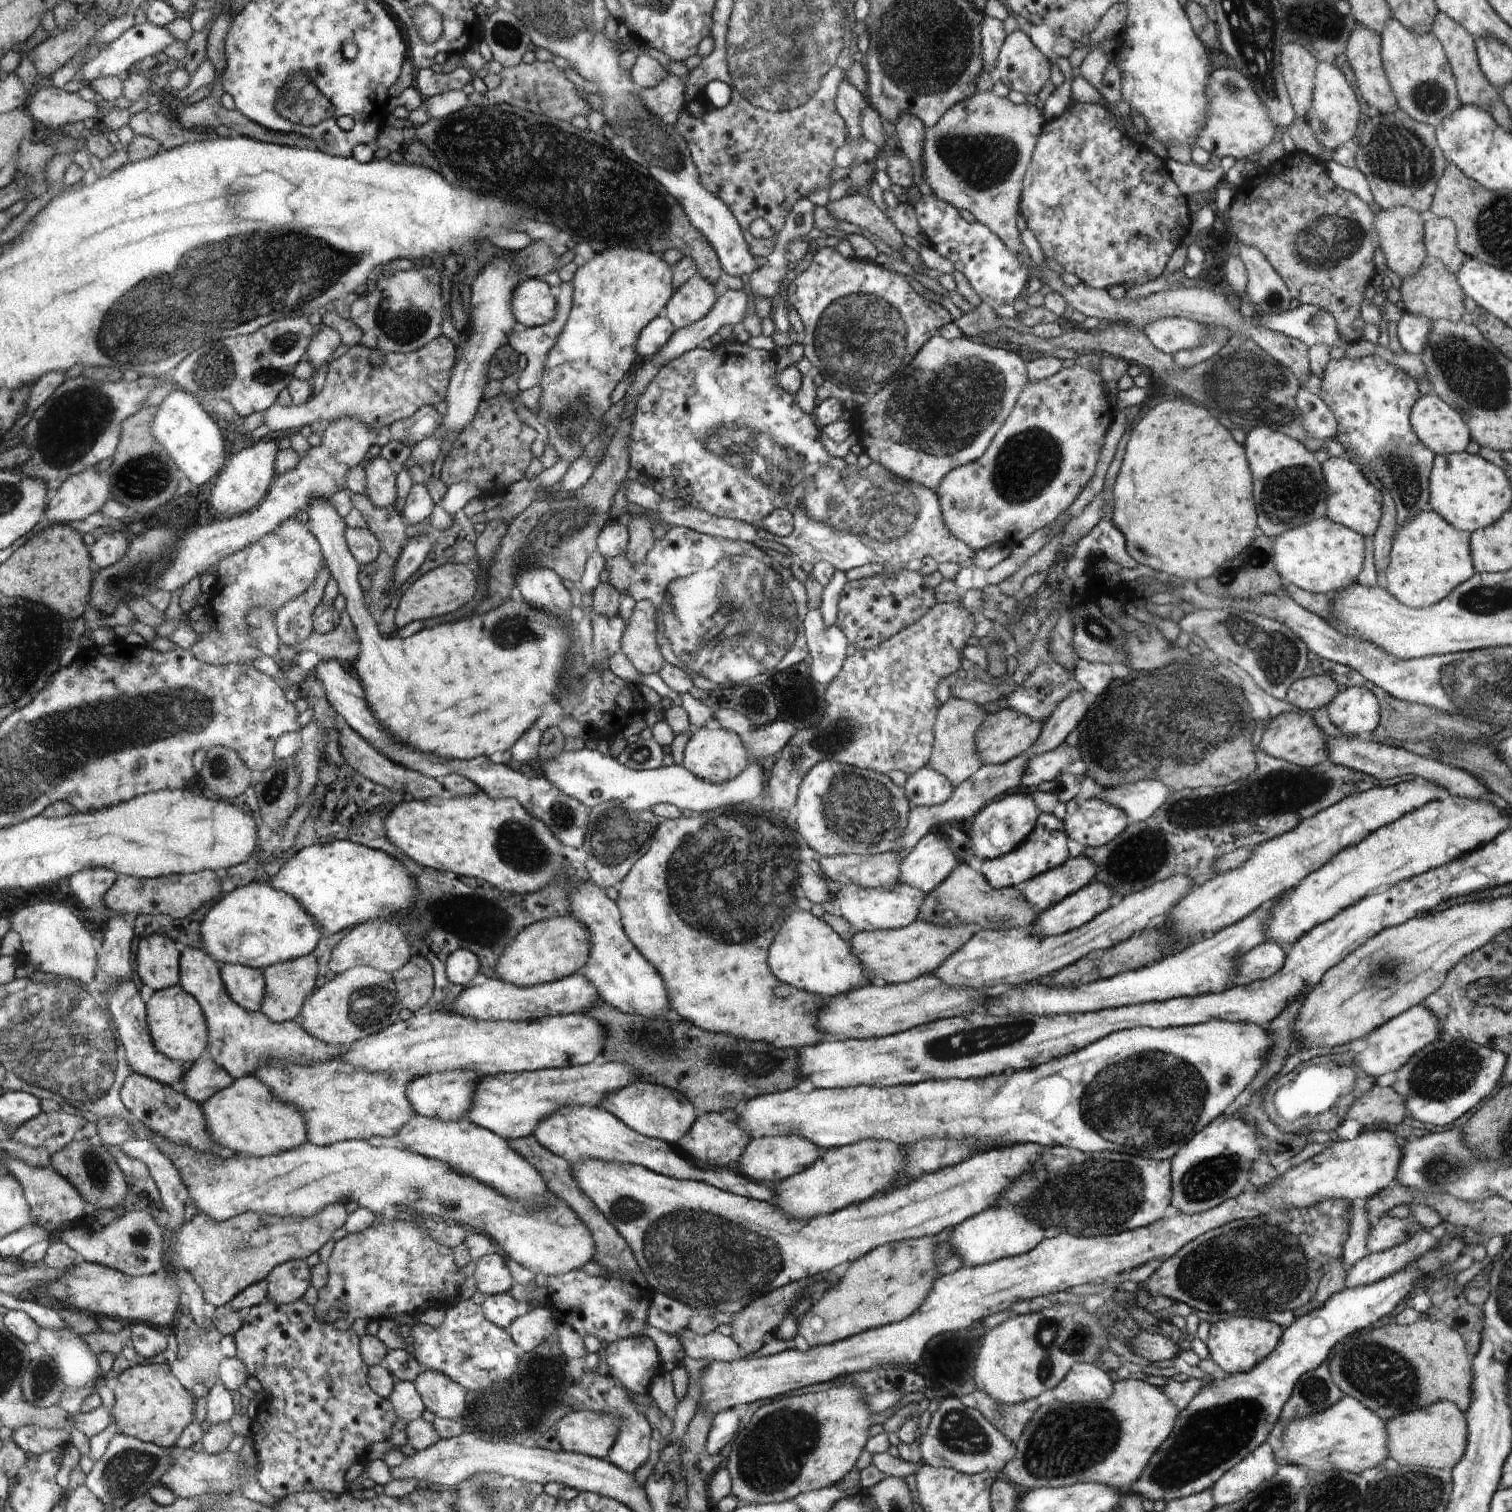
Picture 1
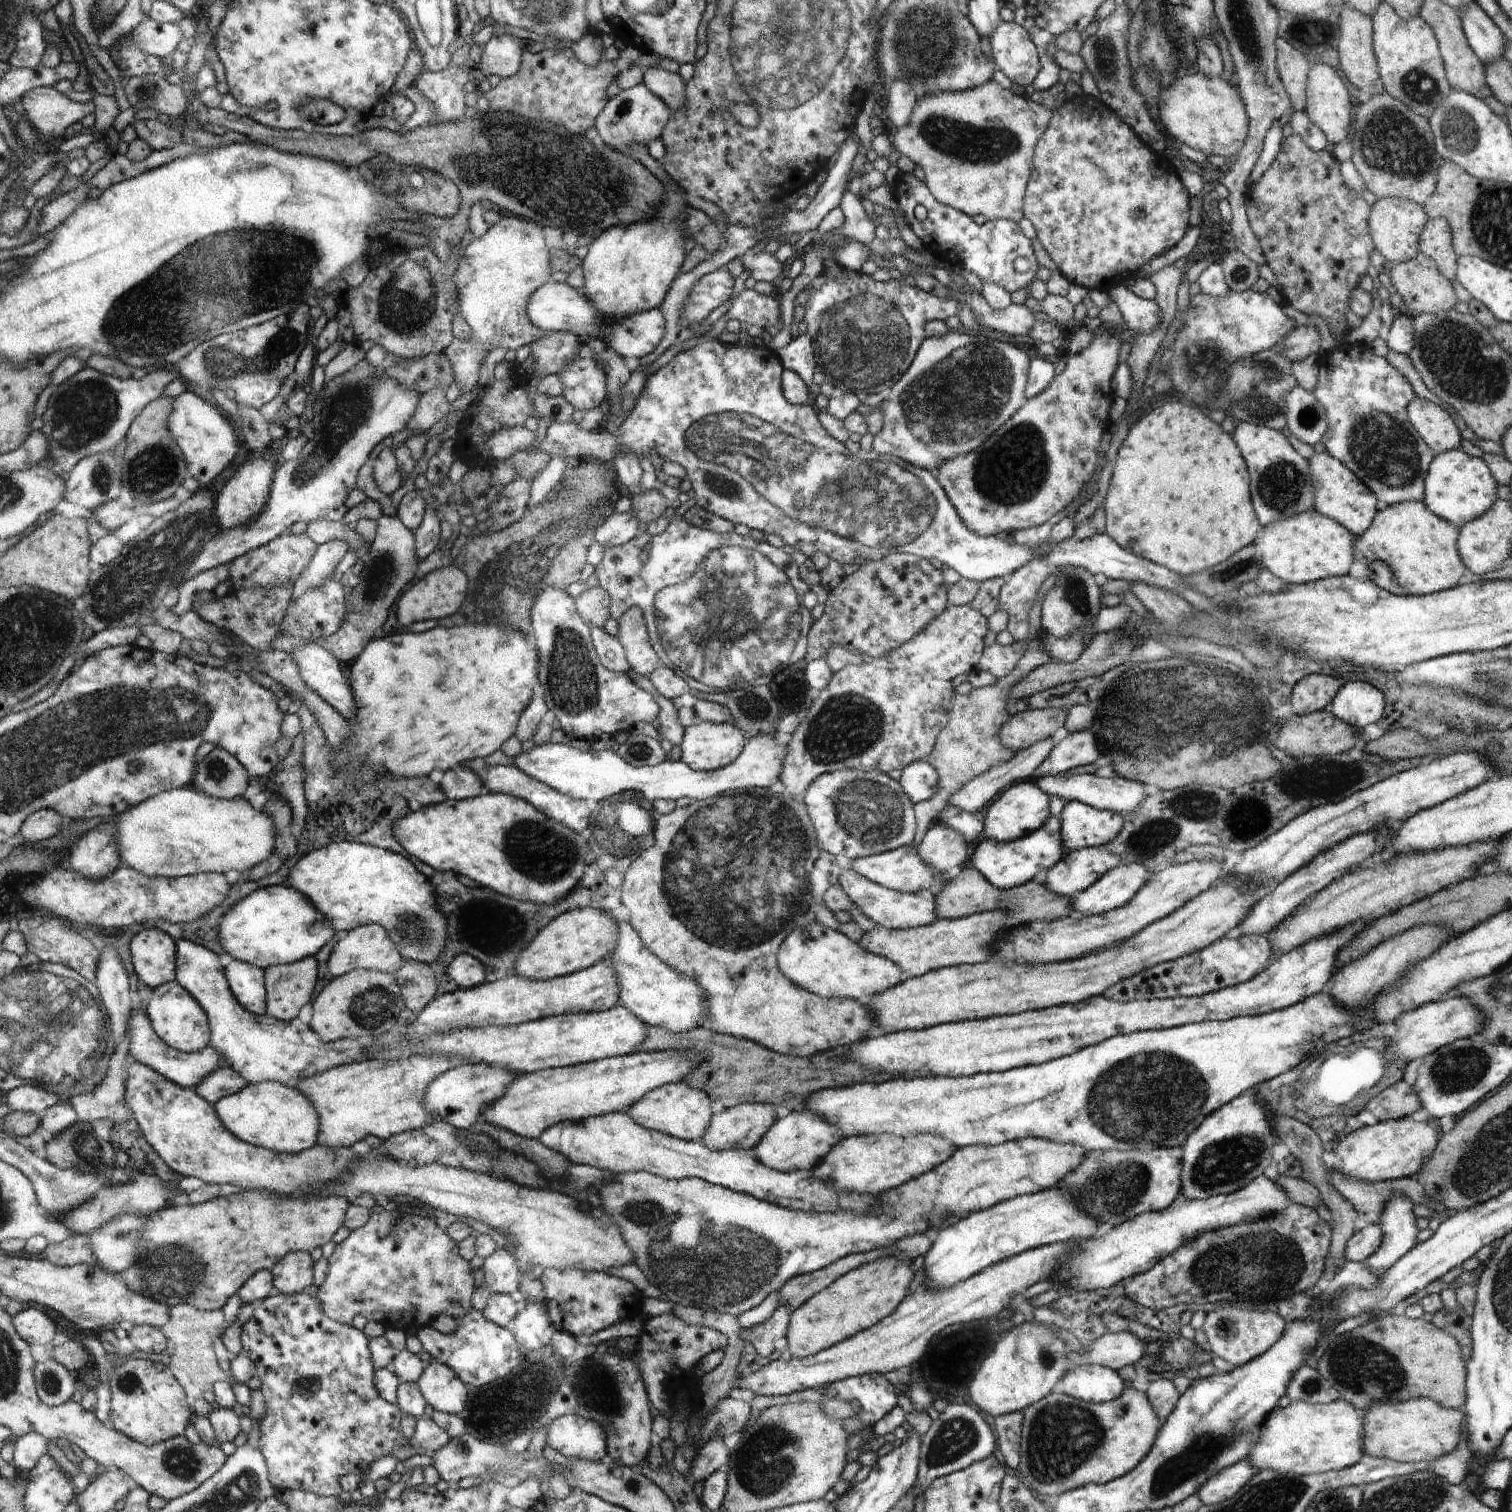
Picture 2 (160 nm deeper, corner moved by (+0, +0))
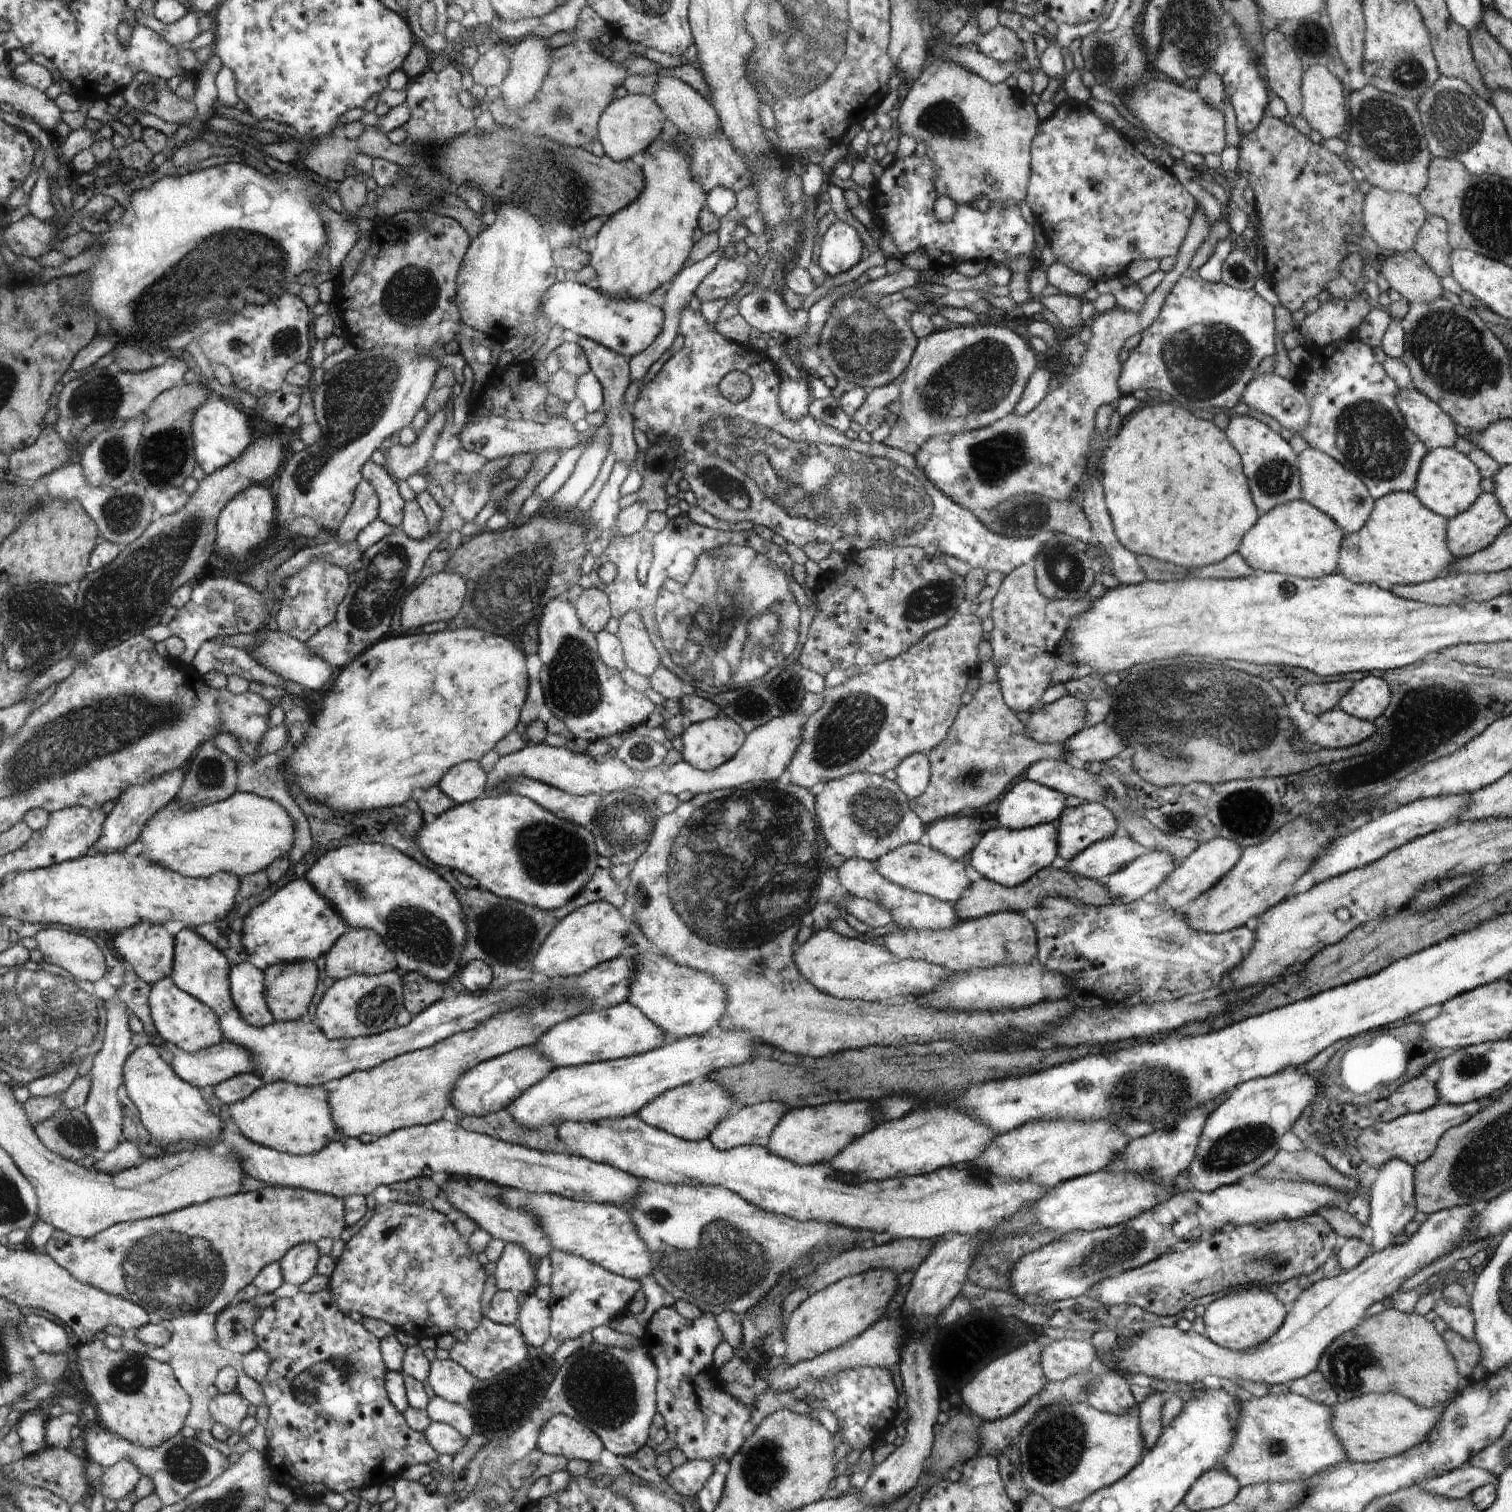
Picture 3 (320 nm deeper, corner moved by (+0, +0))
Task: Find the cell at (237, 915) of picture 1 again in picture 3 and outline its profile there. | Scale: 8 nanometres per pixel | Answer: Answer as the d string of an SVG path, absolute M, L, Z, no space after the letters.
M296 879L278 889L244 918L243 948L249 955L263 958L267 966L296 961L315 962L326 956L346 934L347 926L340 912L308 879Z

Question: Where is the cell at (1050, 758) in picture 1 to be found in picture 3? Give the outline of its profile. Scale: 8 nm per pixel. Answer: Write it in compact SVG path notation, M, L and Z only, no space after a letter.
M1106 722L1084 728L1065 746L1067 760L1080 758L1088 765L1094 760L1114 758L1126 748L1124 739Z

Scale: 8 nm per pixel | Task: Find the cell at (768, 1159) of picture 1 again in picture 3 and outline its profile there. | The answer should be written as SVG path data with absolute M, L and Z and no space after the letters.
M836 1101L815 1107L794 1107L776 1126L766 1148L798 1164L829 1163L840 1151L871 1130L868 1105L868 1101Z

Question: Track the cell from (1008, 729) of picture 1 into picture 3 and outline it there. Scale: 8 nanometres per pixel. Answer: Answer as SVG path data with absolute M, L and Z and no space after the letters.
M1070 694L1049 705L1038 705L1025 726L1027 735L1039 743L1064 743L1085 728L1085 704L1086 701Z

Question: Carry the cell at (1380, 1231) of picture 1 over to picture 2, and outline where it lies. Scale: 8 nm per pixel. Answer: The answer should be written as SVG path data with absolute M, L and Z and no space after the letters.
M1378 1223L1356 1231L1348 1240L1345 1246L1343 1258L1346 1261L1362 1263L1369 1256L1372 1256L1380 1246L1383 1239L1383 1230Z

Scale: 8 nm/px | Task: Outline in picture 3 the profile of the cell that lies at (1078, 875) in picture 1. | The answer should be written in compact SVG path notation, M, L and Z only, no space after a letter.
M1128 835L1125 837L1111 836L1092 844L1086 851L1068 862L1063 862L1062 859L1056 860L1052 868L1064 869L1075 875L1102 882L1106 877L1122 870L1144 852L1146 849Z

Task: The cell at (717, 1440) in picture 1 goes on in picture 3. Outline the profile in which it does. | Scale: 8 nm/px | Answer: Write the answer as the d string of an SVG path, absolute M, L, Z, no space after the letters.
M700 1459L687 1460L682 1466L673 1468L667 1476L668 1484L676 1493L693 1500L714 1472L713 1467L714 1465L708 1461L701 1461Z

